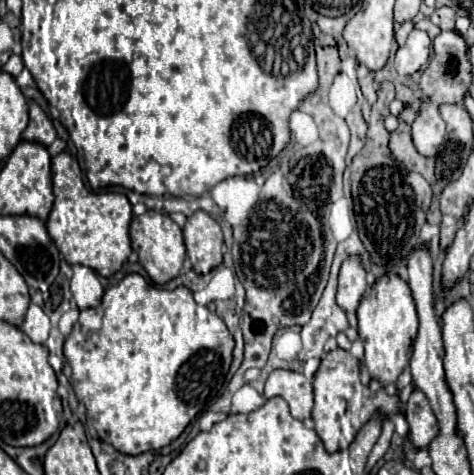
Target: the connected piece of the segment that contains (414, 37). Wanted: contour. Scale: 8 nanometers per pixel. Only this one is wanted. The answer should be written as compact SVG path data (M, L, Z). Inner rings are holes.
M414 28L408 34L406 44L400 46L396 52L396 58L394 58L396 72L402 76L408 76L408 74L414 74L420 68L424 68L428 62L428 56L430 56L430 42L432 40L428 38L426 32Z

